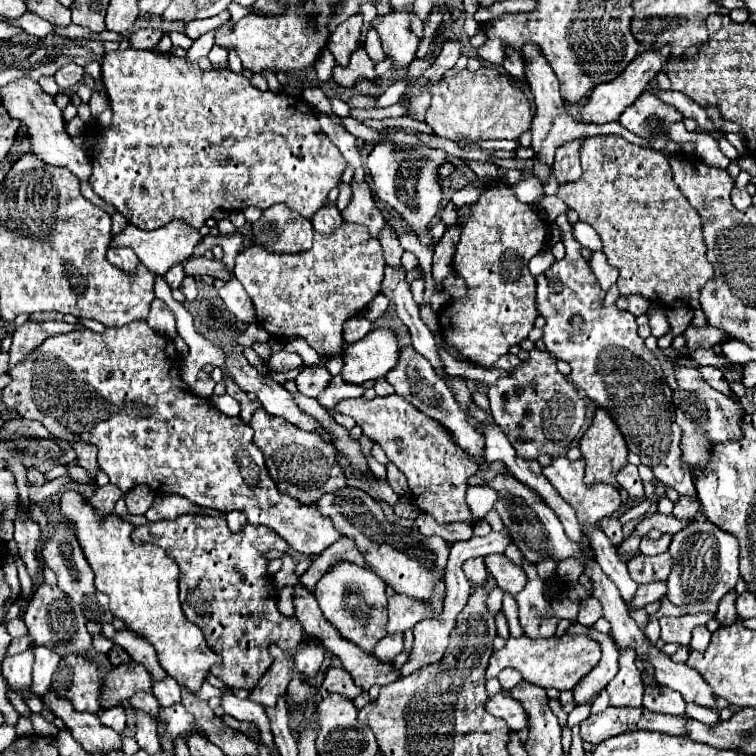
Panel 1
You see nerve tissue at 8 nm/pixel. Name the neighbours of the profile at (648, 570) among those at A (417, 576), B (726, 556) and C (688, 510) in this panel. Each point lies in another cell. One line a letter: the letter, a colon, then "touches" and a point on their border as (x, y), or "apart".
A: apart
B: touches (671, 565)
C: apart

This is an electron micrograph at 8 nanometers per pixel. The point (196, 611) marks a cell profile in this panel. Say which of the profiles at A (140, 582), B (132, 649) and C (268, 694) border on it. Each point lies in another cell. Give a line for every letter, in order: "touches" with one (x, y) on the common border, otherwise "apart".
A: touches (180, 602)
B: apart
C: touches (272, 661)

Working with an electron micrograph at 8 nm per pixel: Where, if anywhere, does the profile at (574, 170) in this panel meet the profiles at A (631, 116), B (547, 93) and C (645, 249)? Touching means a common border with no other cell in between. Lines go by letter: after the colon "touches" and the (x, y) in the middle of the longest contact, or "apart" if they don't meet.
A: apart
B: touches (560, 146)
C: touches (580, 165)

